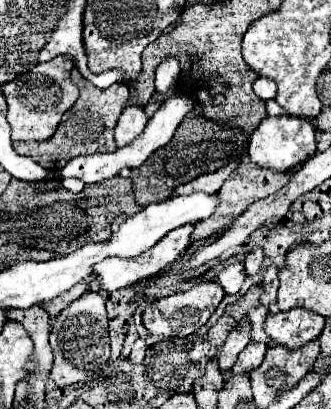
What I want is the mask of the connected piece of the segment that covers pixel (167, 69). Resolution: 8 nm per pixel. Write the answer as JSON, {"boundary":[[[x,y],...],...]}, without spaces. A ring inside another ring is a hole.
{"boundary":[[[165,59],[159,63],[155,69],[155,89],[163,97],[169,97],[177,91],[179,85],[179,75],[181,75],[181,65],[177,59]]]}

